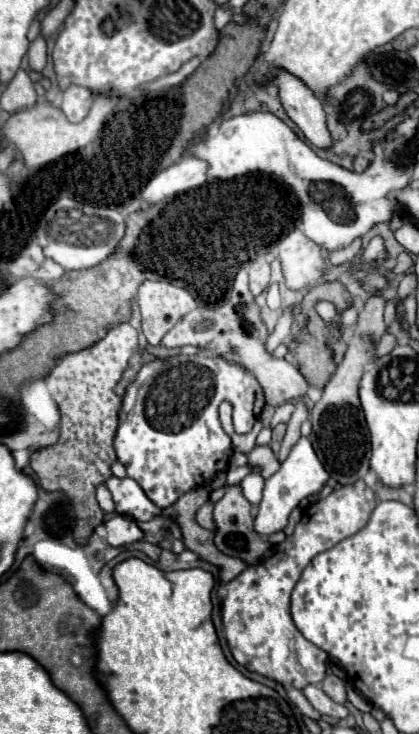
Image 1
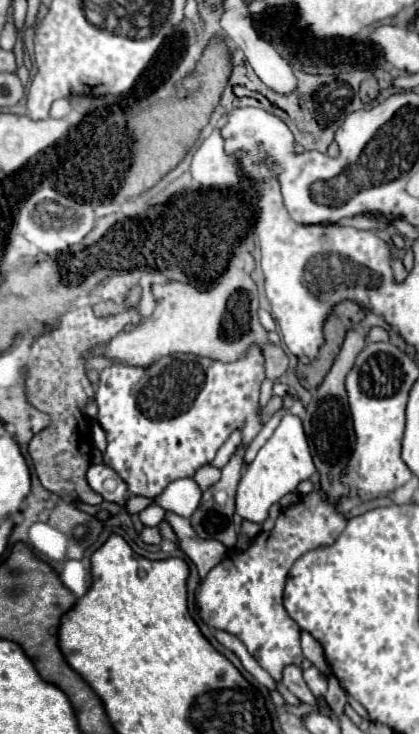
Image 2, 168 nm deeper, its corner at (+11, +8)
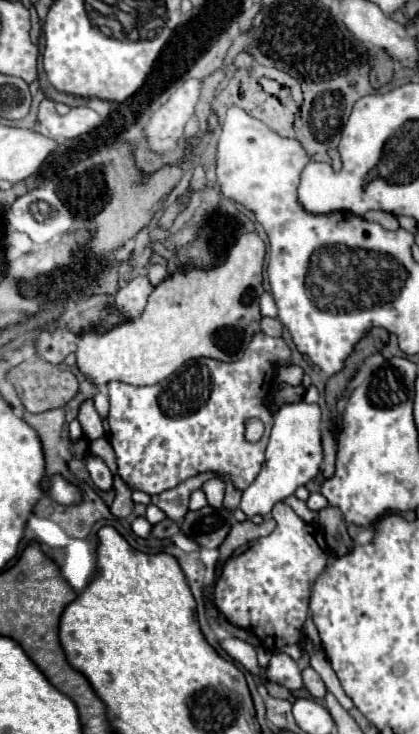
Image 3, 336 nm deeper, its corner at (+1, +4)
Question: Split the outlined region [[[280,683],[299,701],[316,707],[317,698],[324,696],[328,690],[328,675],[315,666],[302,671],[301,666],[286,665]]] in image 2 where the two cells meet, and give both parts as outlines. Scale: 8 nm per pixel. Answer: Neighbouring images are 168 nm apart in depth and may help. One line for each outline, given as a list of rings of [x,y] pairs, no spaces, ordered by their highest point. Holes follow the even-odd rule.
[[[286,665],[282,672],[282,679],[280,683],[289,689],[299,701],[307,703],[310,706],[316,707],[318,699],[309,690],[305,684],[305,678],[302,678],[301,666]]]
[[[312,666],[302,671],[302,678],[305,684],[313,692],[316,698],[322,697],[328,690],[328,675],[321,672],[317,667]]]

